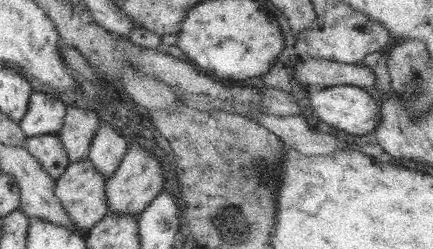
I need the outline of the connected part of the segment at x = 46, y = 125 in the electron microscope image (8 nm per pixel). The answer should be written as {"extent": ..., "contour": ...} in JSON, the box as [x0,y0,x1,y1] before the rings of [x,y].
{"extent":[19,92,67,137],"contour":[[[33,92],[28,110],[19,122],[20,128],[28,137],[57,135],[63,127],[67,107],[62,100],[48,97],[42,92]]]}

